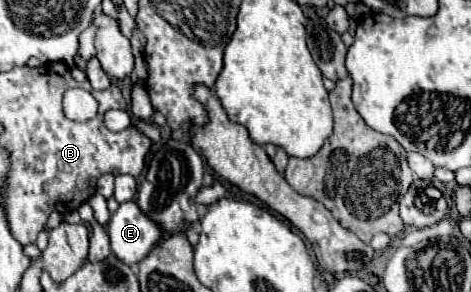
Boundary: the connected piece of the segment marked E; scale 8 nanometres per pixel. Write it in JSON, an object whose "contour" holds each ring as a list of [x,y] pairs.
{"contour":[[[124,202],[110,218],[110,248],[124,264],[132,266],[160,242],[160,228],[140,212],[136,202]]]}

